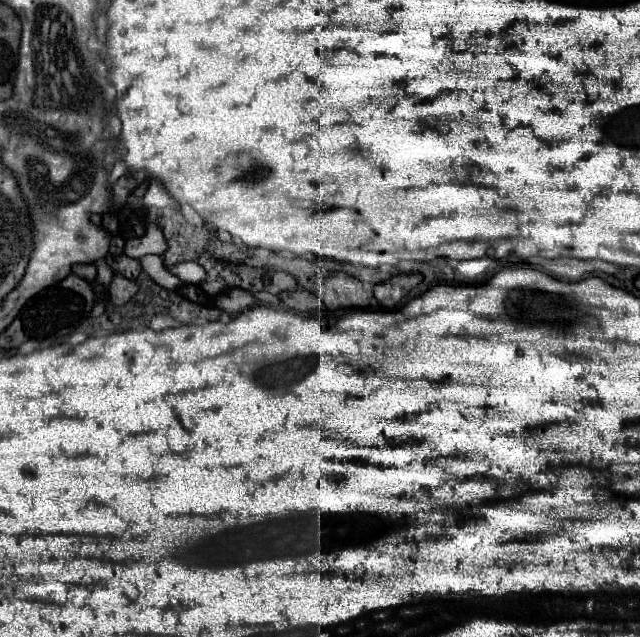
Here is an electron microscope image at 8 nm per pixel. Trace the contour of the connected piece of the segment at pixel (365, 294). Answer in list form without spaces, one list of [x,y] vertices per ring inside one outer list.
[[[333,272],[323,280],[323,300],[329,308],[367,308],[373,292],[343,272]]]

